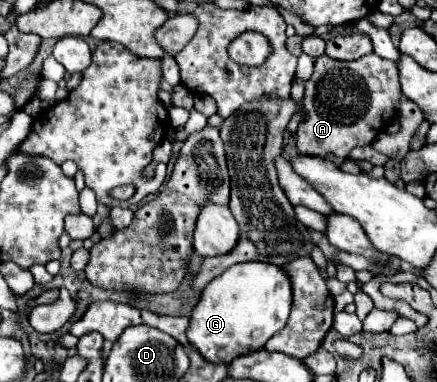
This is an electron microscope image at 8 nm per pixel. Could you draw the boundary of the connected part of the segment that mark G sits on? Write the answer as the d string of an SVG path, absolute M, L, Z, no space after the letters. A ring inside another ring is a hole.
M239 263L229 267L225 273L221 273L219 277L215 277L211 283L205 285L199 303L193 307L189 317L187 339L209 363L229 365L235 357L263 349L265 341L271 339L275 333L279 333L279 329L283 329L283 325L287 323L289 309L291 309L291 283L287 281L287 275L283 275L281 267L267 263Z

